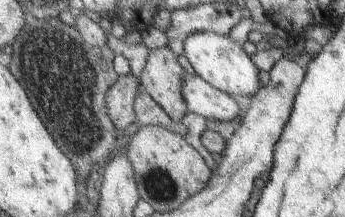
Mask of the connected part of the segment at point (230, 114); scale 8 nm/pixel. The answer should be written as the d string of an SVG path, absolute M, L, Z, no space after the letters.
M196 72L183 78L183 95L189 112L200 114L210 121L230 122L242 114L231 94L212 86Z

